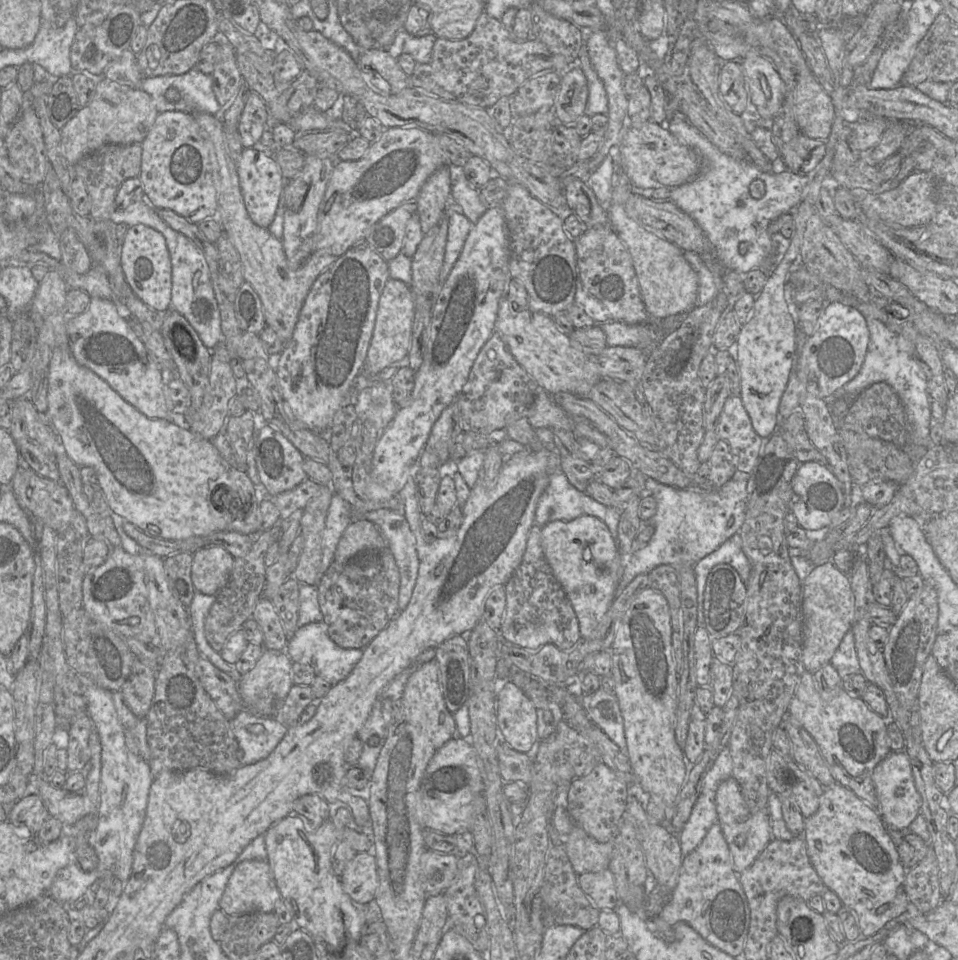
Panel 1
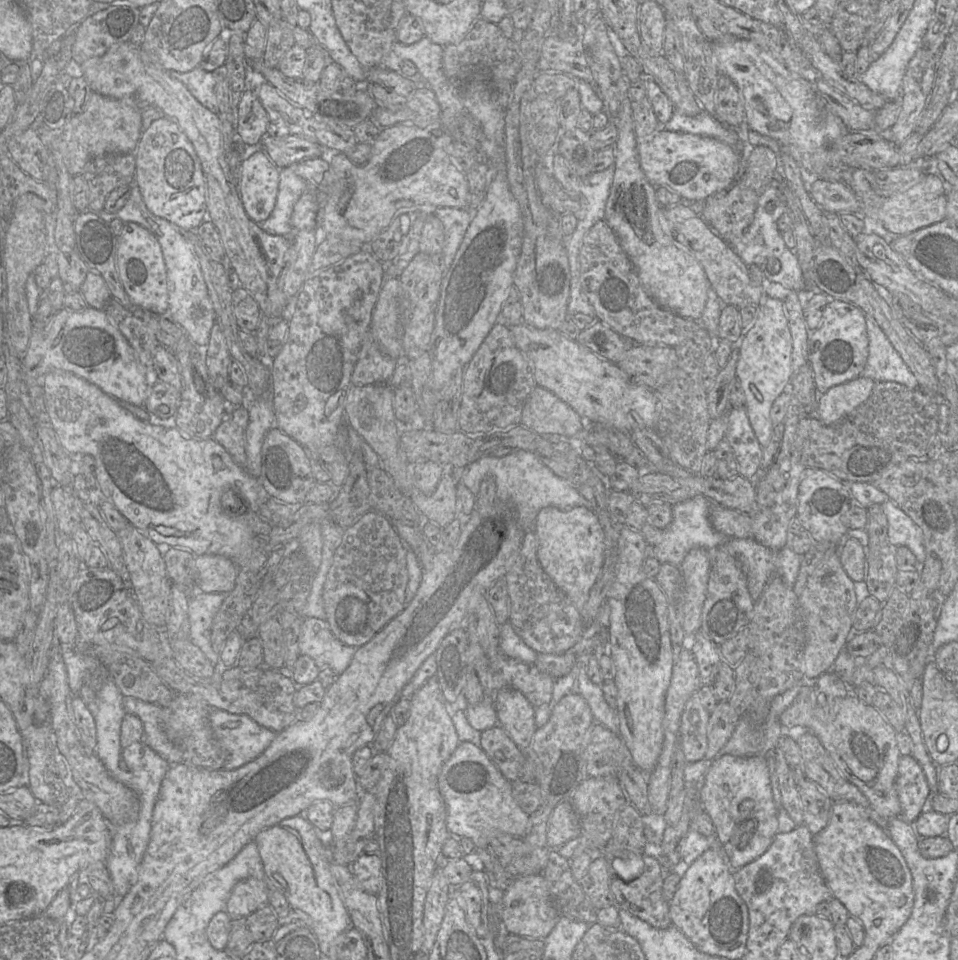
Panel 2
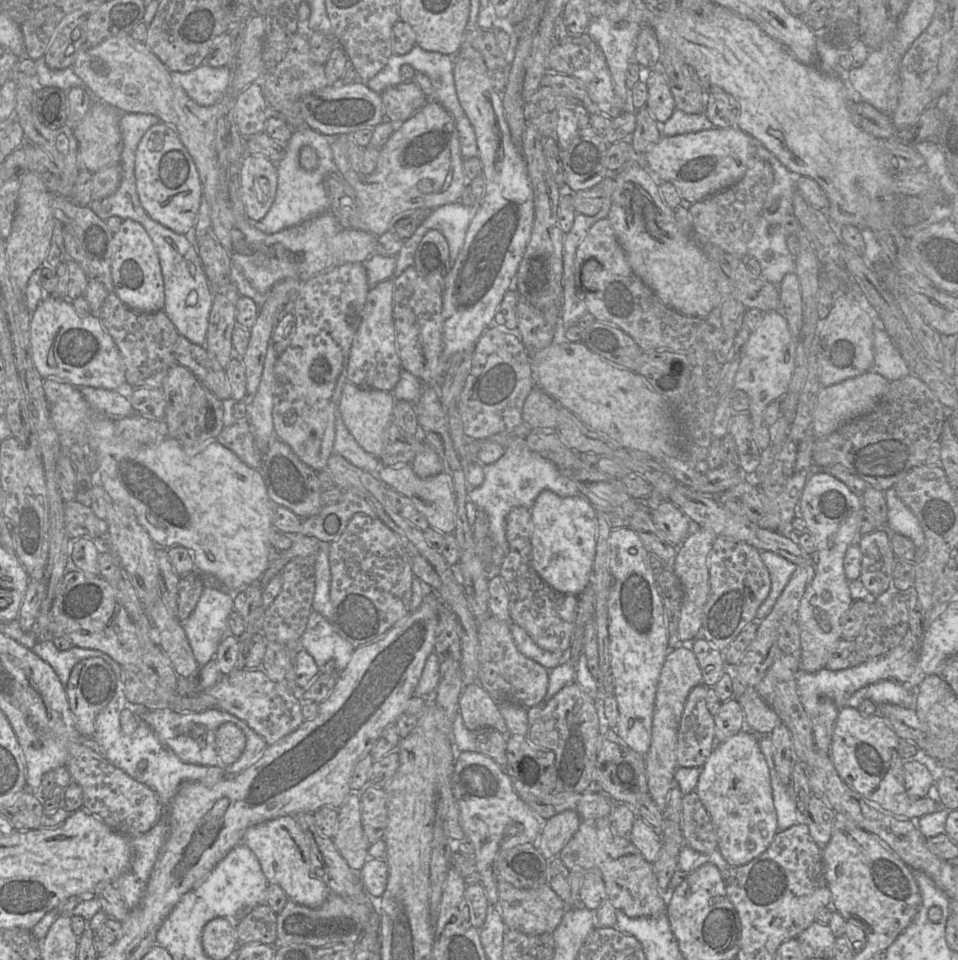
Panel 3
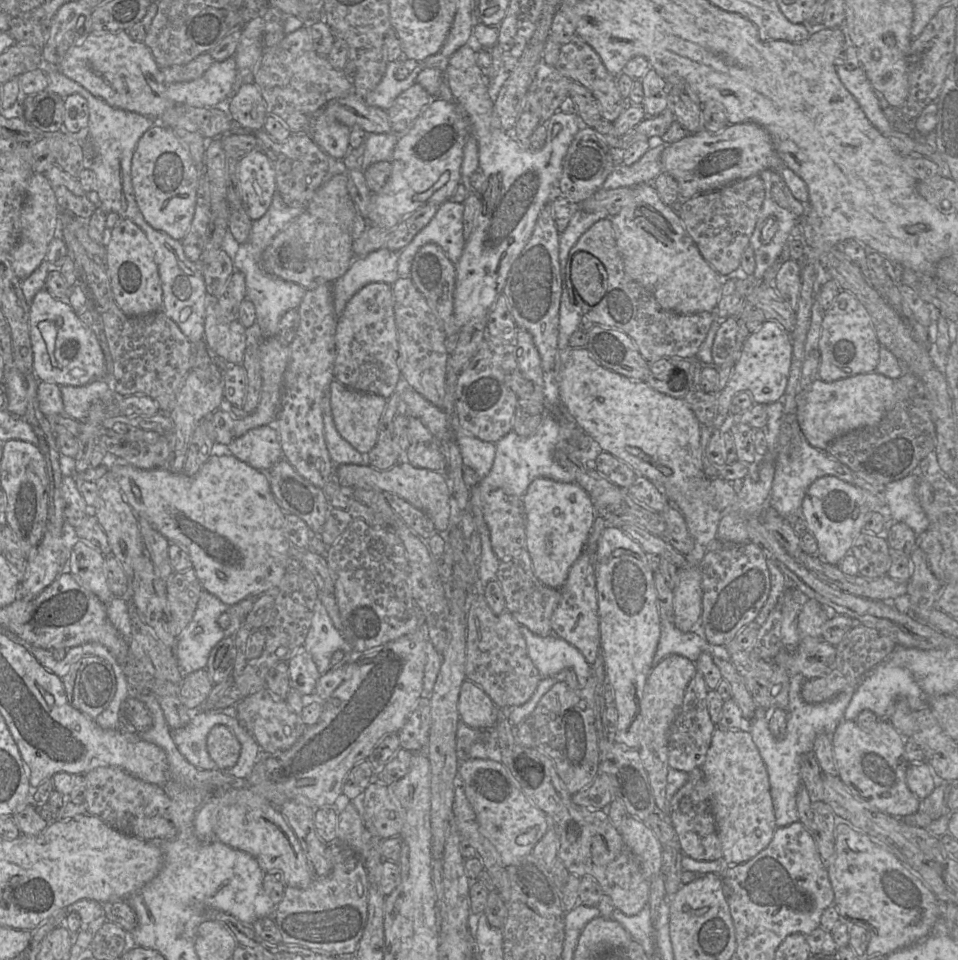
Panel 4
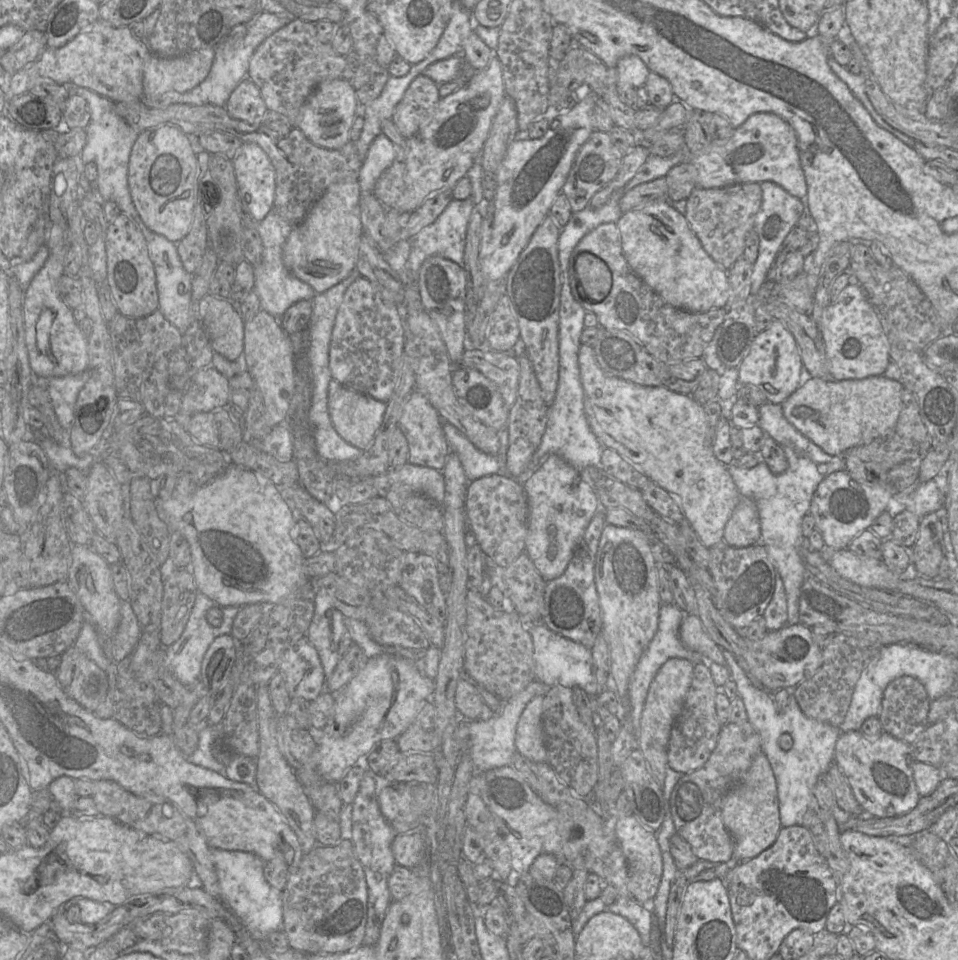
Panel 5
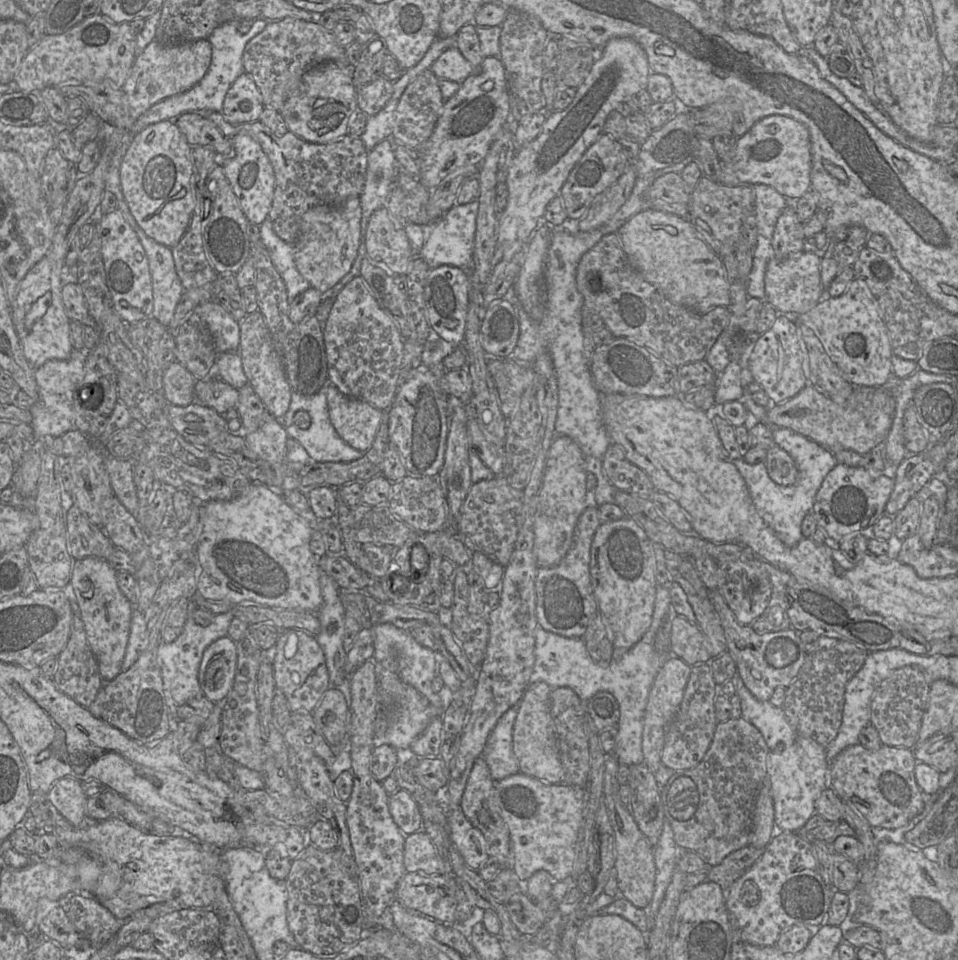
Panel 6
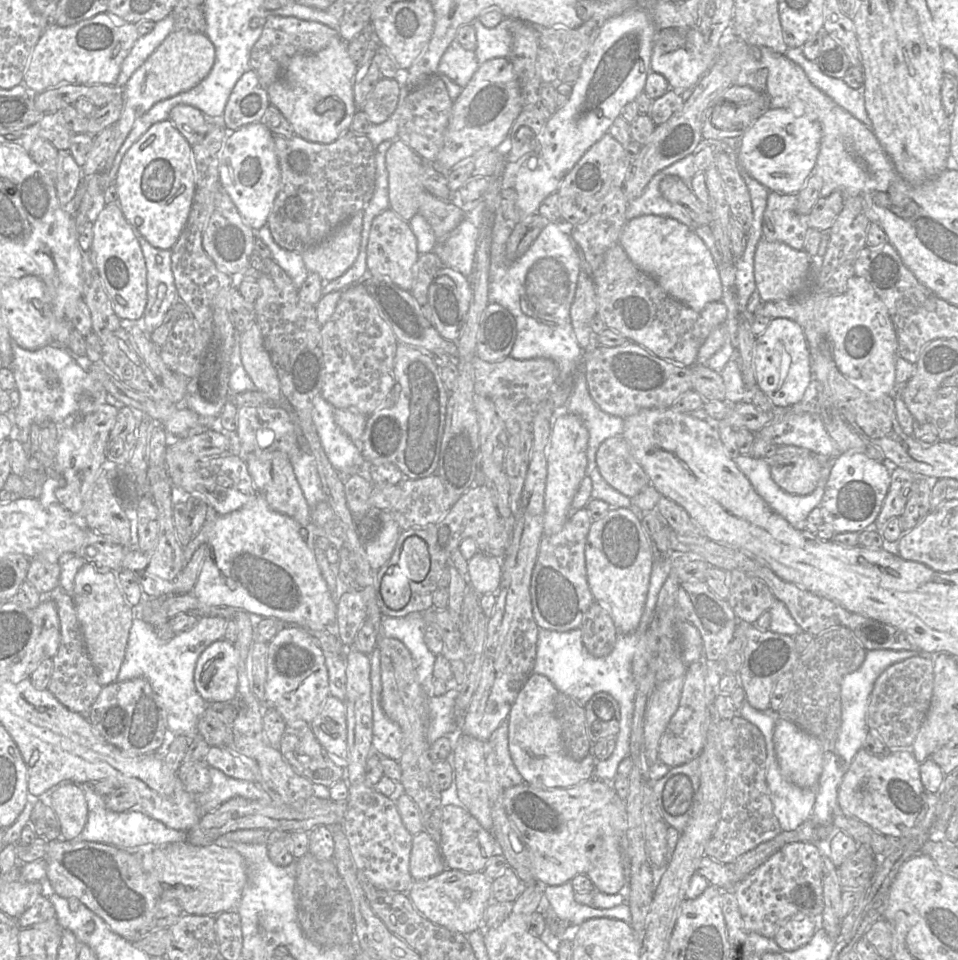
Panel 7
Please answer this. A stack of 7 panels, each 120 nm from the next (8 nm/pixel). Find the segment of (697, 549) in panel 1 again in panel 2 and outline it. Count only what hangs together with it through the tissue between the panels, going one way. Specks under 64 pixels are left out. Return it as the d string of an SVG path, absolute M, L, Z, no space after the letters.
M703 495L695 496L684 502L672 506L672 521L660 533L660 542L647 545L647 556L657 559L661 564L669 563L680 567L687 553L694 548L713 551L724 544L729 538L716 531L709 519L709 512L713 502Z

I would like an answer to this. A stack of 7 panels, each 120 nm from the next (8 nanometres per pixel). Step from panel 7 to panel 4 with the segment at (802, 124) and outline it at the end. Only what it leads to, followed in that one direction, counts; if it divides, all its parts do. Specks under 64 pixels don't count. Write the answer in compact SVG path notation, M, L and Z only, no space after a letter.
M753 122L729 125L718 133L711 133L703 128L698 133L668 144L661 154L661 166L663 172L677 181L680 197L684 199L720 189L771 169L782 176L797 200L809 201L808 187L804 180L778 156L768 132Z

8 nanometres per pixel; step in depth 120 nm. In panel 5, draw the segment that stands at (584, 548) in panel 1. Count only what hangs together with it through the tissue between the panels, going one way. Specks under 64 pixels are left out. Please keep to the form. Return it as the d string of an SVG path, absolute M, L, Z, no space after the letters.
M551 454L523 484L528 503L525 552L545 581L560 577L593 516L600 510L595 489L580 478L573 466Z

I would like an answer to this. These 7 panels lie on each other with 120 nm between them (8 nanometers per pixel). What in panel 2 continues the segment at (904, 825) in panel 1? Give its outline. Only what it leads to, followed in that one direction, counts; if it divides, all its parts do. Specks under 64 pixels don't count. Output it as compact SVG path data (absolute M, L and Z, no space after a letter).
M911 755L900 756L896 789L901 805L899 817L907 823L914 823L928 807L931 790L922 767Z

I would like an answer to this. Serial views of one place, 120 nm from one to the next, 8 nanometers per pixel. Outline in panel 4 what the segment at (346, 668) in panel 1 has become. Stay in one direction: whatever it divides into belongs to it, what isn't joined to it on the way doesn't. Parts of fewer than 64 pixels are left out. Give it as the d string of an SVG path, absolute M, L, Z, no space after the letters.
M319 598L315 603L312 624L303 647L311 654L321 675L331 668L330 661L335 651L342 650L346 653L340 665L348 664L356 654L343 634L333 625Z

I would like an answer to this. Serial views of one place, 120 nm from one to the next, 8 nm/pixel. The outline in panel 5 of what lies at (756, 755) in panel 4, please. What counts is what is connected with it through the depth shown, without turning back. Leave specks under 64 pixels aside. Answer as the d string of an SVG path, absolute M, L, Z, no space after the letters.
M761 751L743 778L733 785L722 800L722 820L734 841L733 859L744 862L771 847L782 828L779 816L776 779L771 765Z

